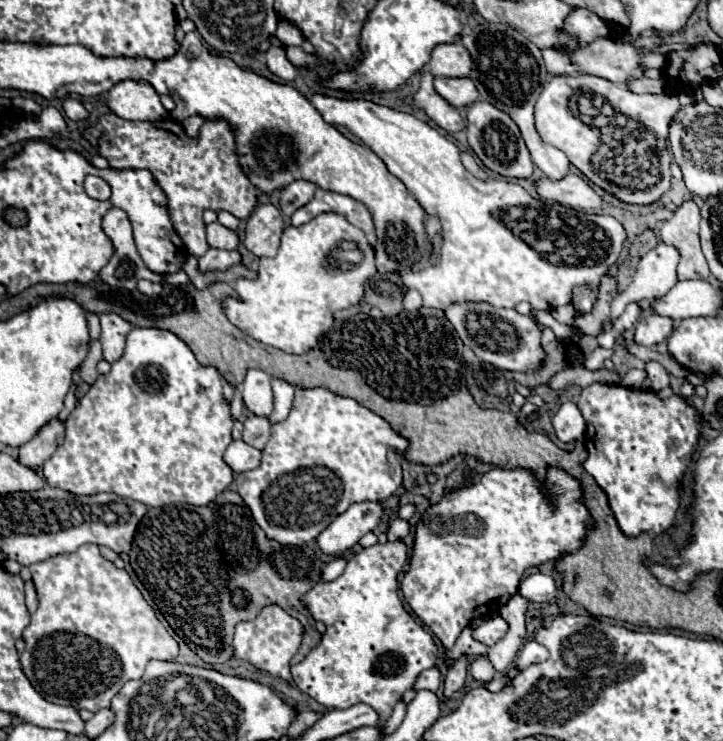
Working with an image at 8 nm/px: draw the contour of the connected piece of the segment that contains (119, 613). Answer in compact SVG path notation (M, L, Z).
M96 544L80 546L74 554L60 554L36 562L30 566L30 572L40 604L22 634L26 648L20 654L20 664L42 698L52 704L98 712L110 706L110 700L118 694L124 682L140 678L150 660L176 660L178 642L162 626L128 572L104 560Z

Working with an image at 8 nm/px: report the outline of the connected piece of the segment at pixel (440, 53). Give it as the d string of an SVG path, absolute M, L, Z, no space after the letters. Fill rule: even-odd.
M438 44L432 50L432 58L428 62L428 70L434 76L460 78L468 76L472 68L472 58L462 44Z

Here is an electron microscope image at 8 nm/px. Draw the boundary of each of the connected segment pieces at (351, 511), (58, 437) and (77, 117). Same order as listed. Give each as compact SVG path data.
M378 502L352 504L344 514L340 514L318 538L318 548L324 554L340 556L352 548L366 532L374 530L380 522L382 508Z
M54 418L36 434L36 438L18 448L18 462L30 468L40 468L62 444L62 440L64 440L64 424Z
M66 98L64 100L64 112L66 112L66 116L70 118L70 120L74 120L74 122L82 122L82 120L86 120L90 114L88 114L88 110L78 102L78 100L72 100L72 98Z

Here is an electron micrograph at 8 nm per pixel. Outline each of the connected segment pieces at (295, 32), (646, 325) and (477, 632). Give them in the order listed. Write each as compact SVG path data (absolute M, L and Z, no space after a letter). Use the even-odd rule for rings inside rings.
M284 18L278 22L276 38L286 46L300 46L304 42L304 34L300 32L300 28L296 24L284 20Z
M650 314L638 322L634 342L642 344L642 346L656 346L660 342L666 342L666 338L672 334L672 330L674 330L672 318L660 316L660 314Z
M494 616L494 618L482 622L478 628L474 628L472 636L474 636L474 640L482 642L484 646L494 646L500 638L504 638L506 630L508 630L506 620L502 616Z

